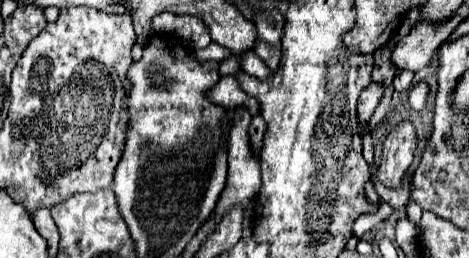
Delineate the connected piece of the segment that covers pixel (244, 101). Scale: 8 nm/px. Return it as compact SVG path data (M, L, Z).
M222 76L208 92L208 100L212 100L218 106L224 106L226 110L234 110L238 106L246 106L252 116L260 112L260 102L254 96L248 96L236 82L234 76Z

